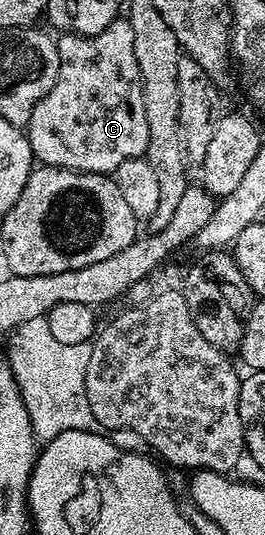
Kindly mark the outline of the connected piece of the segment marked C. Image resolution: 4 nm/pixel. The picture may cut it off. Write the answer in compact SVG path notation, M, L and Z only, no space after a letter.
M119 16L115 18L112 24L108 24L108 28L104 28L104 32L89 36L66 32L57 39L57 43L58 51L60 52L58 79L52 88L52 92L48 92L48 96L44 96L44 100L40 100L40 104L36 104L36 108L32 108L32 120L24 130L26 137L30 140L32 152L35 159L44 166L55 166L65 170L79 170L85 174L113 175L114 171L120 168L120 164L124 164L124 160L143 157L148 148L148 130L150 125L148 124L148 115L144 112L144 84L140 74L140 64L136 60L136 47L132 40L132 24L125 17Z

